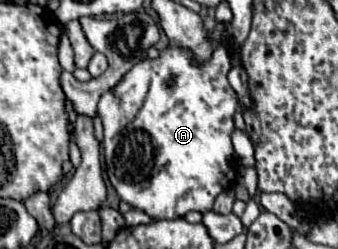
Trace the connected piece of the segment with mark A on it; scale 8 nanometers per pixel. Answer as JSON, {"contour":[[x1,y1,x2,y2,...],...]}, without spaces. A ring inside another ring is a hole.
{"contour":[[217,24,211,32,214,51,211,58,201,66,195,66,191,62,191,54,175,44,169,44,165,50,161,50,161,56,155,60,139,61,137,64,145,64,145,74,149,74,147,98,139,114,135,116,135,122,131,122,131,126,127,126,123,134,115,136,103,148,107,176,119,198,133,208,143,210,151,218,173,220,183,218,191,210,205,214,213,208,213,200,229,184,237,182,237,172,233,166,235,152,231,144,231,132,235,130,233,114,237,110,237,98,227,82,231,58,227,48,221,44,221,30,223,26]]}

